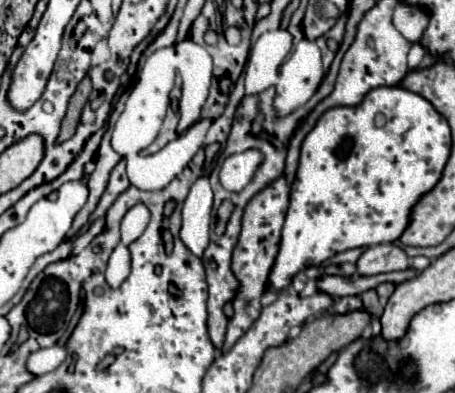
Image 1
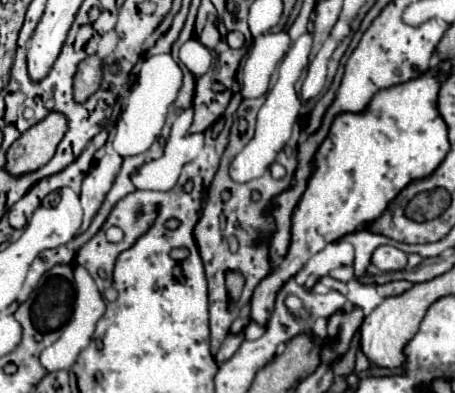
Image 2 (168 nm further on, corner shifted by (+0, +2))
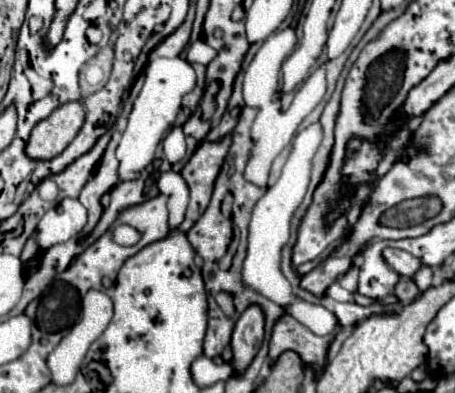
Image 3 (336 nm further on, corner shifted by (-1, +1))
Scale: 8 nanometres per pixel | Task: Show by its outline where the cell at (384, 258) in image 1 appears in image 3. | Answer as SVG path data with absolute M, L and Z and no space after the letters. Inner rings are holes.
M385 248L383 256L385 256L387 264L389 264L397 274L407 276L407 278L413 278L415 272L421 268L421 262L419 262L413 254L409 254L409 252L405 252L405 250Z

